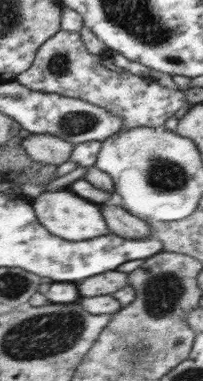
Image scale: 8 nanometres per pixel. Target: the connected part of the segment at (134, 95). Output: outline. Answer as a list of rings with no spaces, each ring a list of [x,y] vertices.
[[[62,29],[51,36],[51,41],[39,49],[35,65],[27,68],[27,73],[19,77],[19,84],[40,93],[55,93],[62,97],[71,97],[86,103],[101,106],[109,114],[121,117],[123,129],[139,127],[159,128],[181,107],[187,107],[185,94],[158,84],[152,79],[142,78],[117,67],[108,59],[91,55],[80,39],[80,33],[69,33]]]

